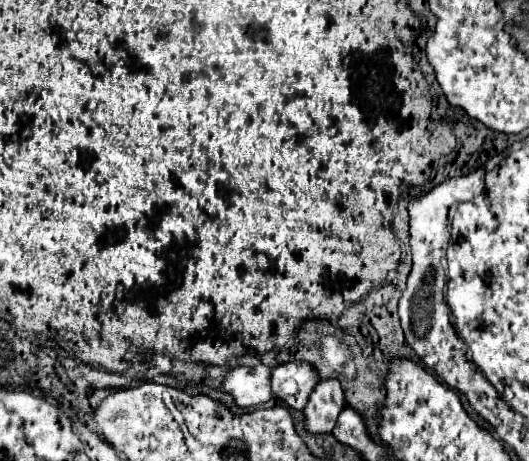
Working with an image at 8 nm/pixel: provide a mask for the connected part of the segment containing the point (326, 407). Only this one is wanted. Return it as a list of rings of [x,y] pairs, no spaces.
[[[338,378],[320,380],[304,408],[306,430],[312,434],[332,432],[336,418],[340,416],[344,406],[346,406],[346,398],[340,380]]]

